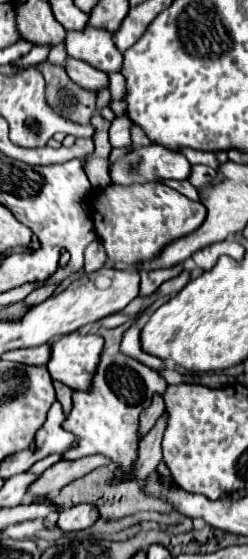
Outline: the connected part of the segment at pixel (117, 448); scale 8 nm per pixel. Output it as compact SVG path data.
M123 353L117 355L101 355L101 363L97 365L97 375L93 375L93 389L89 391L75 391L73 393L73 409L67 415L63 427L75 433L79 445L65 453L65 459L79 459L87 455L101 453L109 457L119 467L129 467L137 457L137 427L139 427L139 413L149 407L153 395L165 393L165 379L159 371L143 365L141 361L127 357Z

